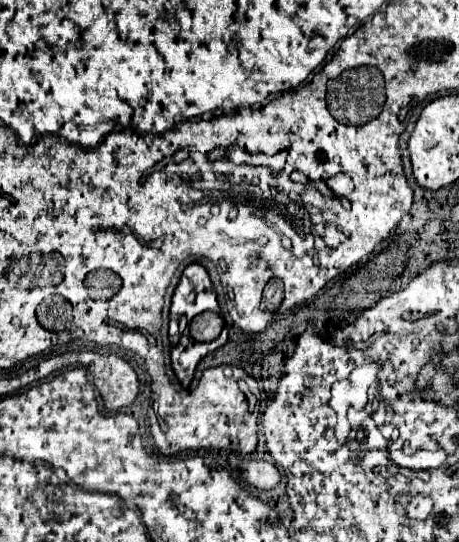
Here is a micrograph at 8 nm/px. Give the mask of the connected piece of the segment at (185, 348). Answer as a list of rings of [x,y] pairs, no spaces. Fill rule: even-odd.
[[[223,331],[221,337],[217,337],[215,341],[209,341],[209,343],[199,343],[199,341],[187,339],[187,341],[181,341],[177,347],[173,347],[173,351],[171,351],[173,371],[175,371],[175,365],[177,365],[179,373],[191,373],[191,377],[179,377],[179,375],[177,375],[177,379],[181,381],[183,387],[189,387],[197,363],[199,363],[207,353],[219,349],[225,341],[227,341],[227,331]],[[183,369],[193,369],[193,371],[183,371]]]

